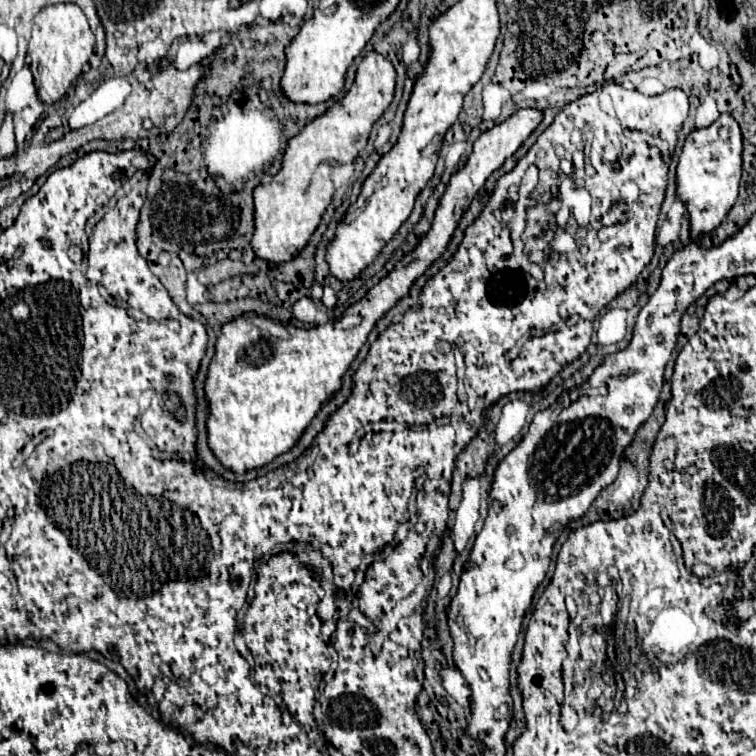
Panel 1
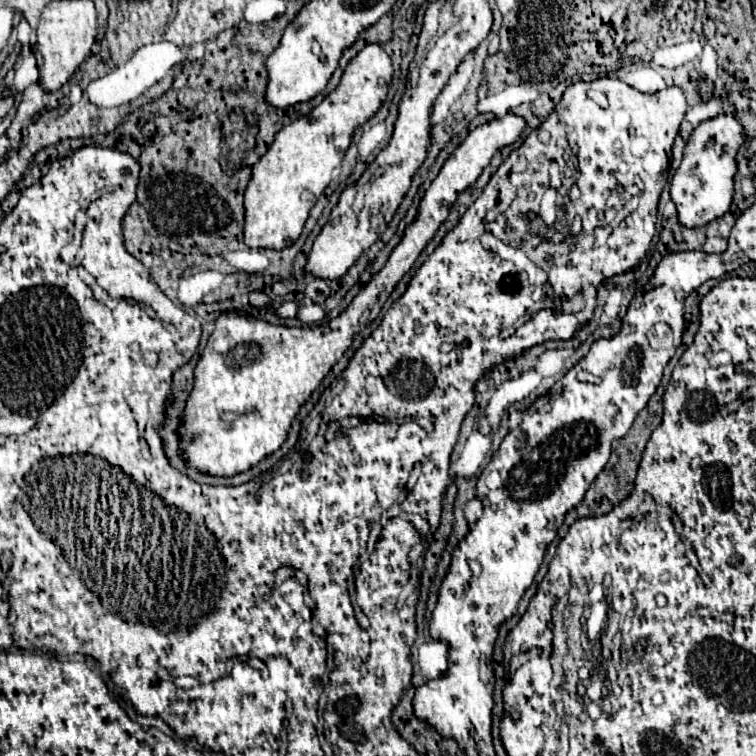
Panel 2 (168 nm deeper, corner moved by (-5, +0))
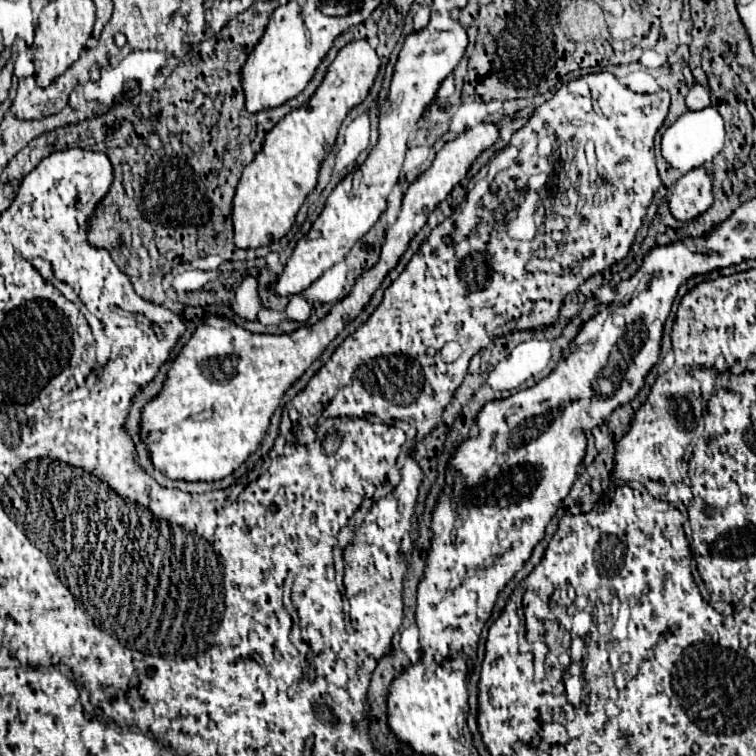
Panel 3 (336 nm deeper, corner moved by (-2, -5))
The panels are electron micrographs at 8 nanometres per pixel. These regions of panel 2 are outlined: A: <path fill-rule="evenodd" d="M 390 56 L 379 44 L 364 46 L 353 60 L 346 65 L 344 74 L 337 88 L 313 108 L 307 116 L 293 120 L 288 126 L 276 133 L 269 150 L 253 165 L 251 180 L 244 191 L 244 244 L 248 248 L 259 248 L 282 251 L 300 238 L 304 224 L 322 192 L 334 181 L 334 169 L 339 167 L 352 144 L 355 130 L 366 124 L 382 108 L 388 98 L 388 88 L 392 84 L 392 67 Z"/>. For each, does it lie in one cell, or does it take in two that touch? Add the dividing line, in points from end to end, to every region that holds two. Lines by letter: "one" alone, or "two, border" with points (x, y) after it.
A: one

